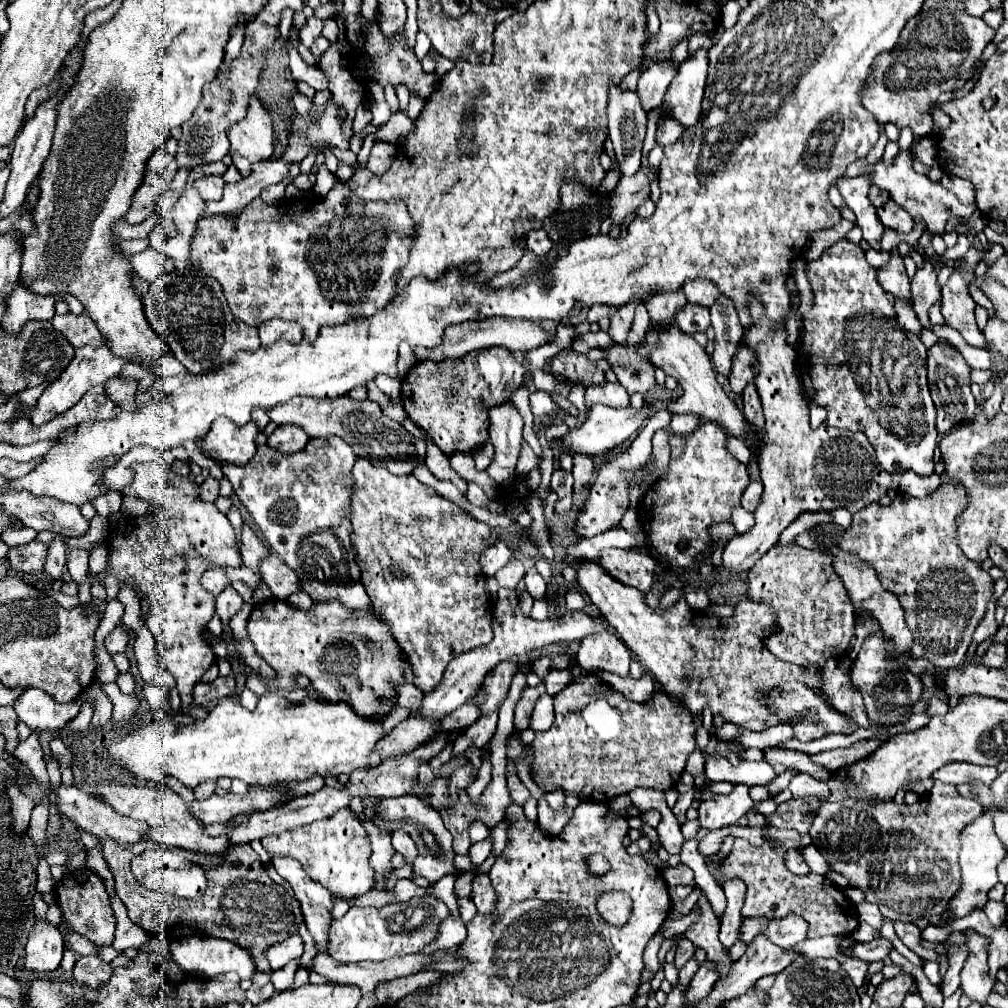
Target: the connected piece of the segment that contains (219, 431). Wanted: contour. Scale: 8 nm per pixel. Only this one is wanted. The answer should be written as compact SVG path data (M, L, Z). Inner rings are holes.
M215 420L209 434L205 436L205 448L211 450L217 462L229 464L247 464L251 456L257 452L257 438L259 428L255 422L247 426L231 424L231 420Z

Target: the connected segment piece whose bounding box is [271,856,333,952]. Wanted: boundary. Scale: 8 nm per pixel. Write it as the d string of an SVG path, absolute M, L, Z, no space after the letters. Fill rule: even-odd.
M273 856L271 858L273 868L277 874L291 884L295 890L295 896L301 904L301 912L307 924L307 930L315 938L319 950L323 952L327 948L327 930L331 926L331 908L333 908L333 896L323 888L321 884L315 884L305 872L303 866L299 866L295 860L287 856Z

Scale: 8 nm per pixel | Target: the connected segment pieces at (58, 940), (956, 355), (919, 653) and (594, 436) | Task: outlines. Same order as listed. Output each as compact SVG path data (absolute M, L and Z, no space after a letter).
M37 920L29 934L25 966L31 972L53 972L59 968L63 958L63 938L61 932L47 920Z
M941 342L929 350L929 360L927 360L927 370L929 370L929 388L931 388L931 398L937 406L937 430L939 434L947 434L959 424L971 422L975 418L975 408L977 402L971 394L971 382L969 374L971 368L967 366L965 358L957 348L951 348L949 344Z
M955 482L941 484L921 502L909 494L899 494L889 506L875 502L857 512L853 526L839 542L843 552L851 552L867 562L877 572L881 584L897 596L907 626L915 636L911 656L935 664L939 668L937 678L965 658L995 584L981 564L967 560L959 552L955 520L963 508L967 508L967 492L963 484Z
M645 398L643 402L643 408L641 410L635 410L633 406L627 406L627 408L609 408L609 406L591 406L587 410L587 418L583 422L581 428L571 428L563 440L553 440L555 446L571 446L573 452L581 452L581 454L587 454L587 456L597 456L597 454L603 454L603 452L609 452L613 450L615 446L623 444L627 438L631 438L635 432L639 432L643 428L643 424L647 424L647 420L651 418L651 410L653 410L653 404L657 402L657 398Z

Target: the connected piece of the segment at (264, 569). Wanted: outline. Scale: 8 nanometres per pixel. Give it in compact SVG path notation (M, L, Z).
M269 554L267 558L261 560L259 574L261 580L271 588L273 596L279 600L287 600L289 594L301 590L299 576L287 564L283 564L283 560L279 560L275 554Z

